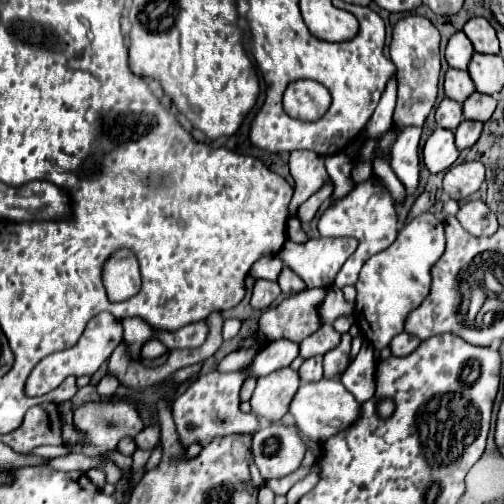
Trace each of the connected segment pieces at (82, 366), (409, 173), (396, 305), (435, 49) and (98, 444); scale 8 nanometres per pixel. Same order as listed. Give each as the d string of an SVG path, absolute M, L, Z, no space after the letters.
M108 312L94 316L88 322L88 328L84 330L84 334L76 346L72 346L70 350L62 350L58 354L50 354L36 364L36 368L30 372L30 376L26 380L26 388L24 388L26 396L44 396L50 390L54 390L70 374L72 376L92 376L98 370L98 366L102 366L106 362L106 358L110 358L112 350L120 342L122 342L122 324Z
M400 126L396 128L396 138L390 148L390 166L406 186L406 192L414 192L418 186L418 140L420 140L420 126Z
M425 212L406 224L394 244L374 254L360 270L356 282L356 324L376 350L382 350L390 340L404 330L404 320L410 310L418 308L430 292L432 266L440 260L446 248L443 223L431 212Z
M410 14L396 22L390 42L390 58L396 64L398 76L398 104L394 110L394 124L424 124L434 106L440 76L440 34L436 26L424 18Z
M102 402L102 404L84 404L74 410L74 424L78 430L86 432L88 446L72 446L70 450L74 454L86 454L86 456L102 456L106 450L114 450L118 440L122 436L136 436L144 424L136 412L136 408L128 402Z

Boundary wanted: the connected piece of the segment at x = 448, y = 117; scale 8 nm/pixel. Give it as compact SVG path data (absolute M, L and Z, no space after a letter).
M444 98L436 110L436 124L446 128L446 130L456 130L458 124L464 120L462 116L462 104L450 100L450 98Z

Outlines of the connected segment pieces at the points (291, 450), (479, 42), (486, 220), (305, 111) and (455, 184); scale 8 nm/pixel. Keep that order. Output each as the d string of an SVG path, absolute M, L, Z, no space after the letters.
M276 422L252 436L254 462L264 480L282 478L294 472L304 458L304 440L292 422Z
M472 18L464 26L464 34L474 44L474 50L480 54L498 54L498 38L494 28L486 18Z
M468 200L468 202L464 202L460 206L458 214L456 214L456 220L472 236L490 236L498 228L496 214L482 200Z
M298 80L286 88L284 110L292 118L318 120L330 104L328 90L312 80Z
M478 160L452 166L444 176L444 192L454 200L470 198L484 182L484 164Z

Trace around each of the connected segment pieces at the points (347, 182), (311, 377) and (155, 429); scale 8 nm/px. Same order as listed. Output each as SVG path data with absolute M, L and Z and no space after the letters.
M334 154L326 158L326 170L328 176L334 182L334 192L330 196L330 202L336 202L340 196L344 198L352 188L354 188L354 180L352 180L352 160L346 154Z
M314 356L314 358L304 360L304 364L300 366L298 374L300 374L302 384L322 380L322 356Z
M148 426L136 436L136 446L142 450L152 450L160 442L160 426Z

